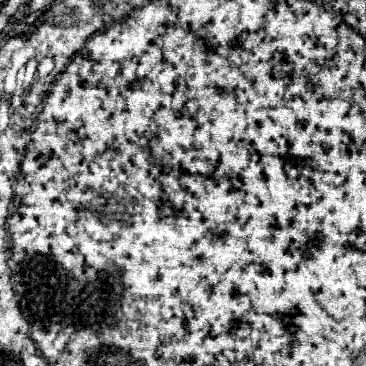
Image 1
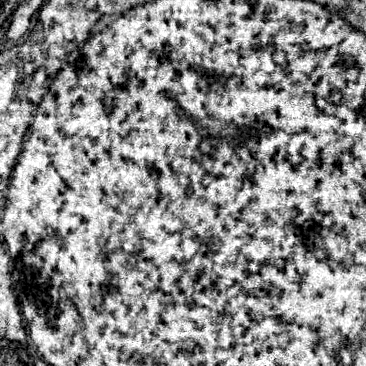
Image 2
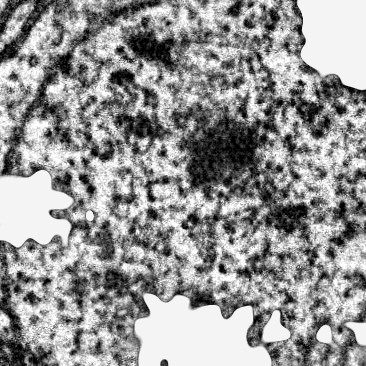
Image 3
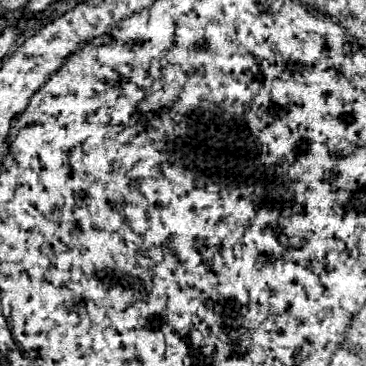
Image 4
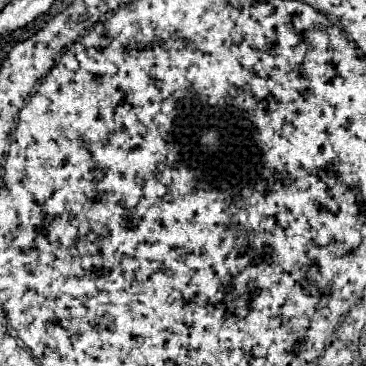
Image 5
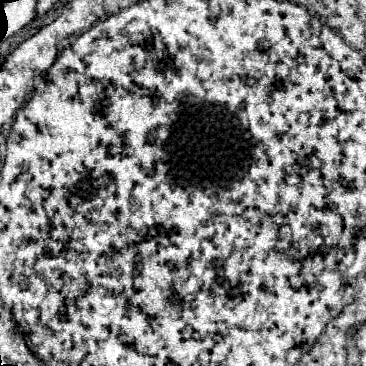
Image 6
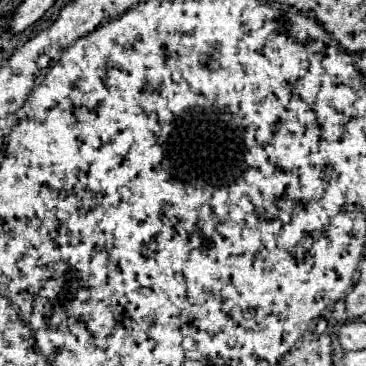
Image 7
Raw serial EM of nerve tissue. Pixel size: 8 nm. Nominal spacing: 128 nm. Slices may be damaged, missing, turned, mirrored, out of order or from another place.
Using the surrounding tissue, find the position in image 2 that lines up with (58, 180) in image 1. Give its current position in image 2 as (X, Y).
(57, 180)

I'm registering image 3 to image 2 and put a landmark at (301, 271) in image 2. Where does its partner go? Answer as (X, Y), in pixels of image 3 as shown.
(300, 271)

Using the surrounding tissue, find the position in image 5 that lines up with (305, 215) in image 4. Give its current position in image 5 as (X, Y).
(309, 219)

